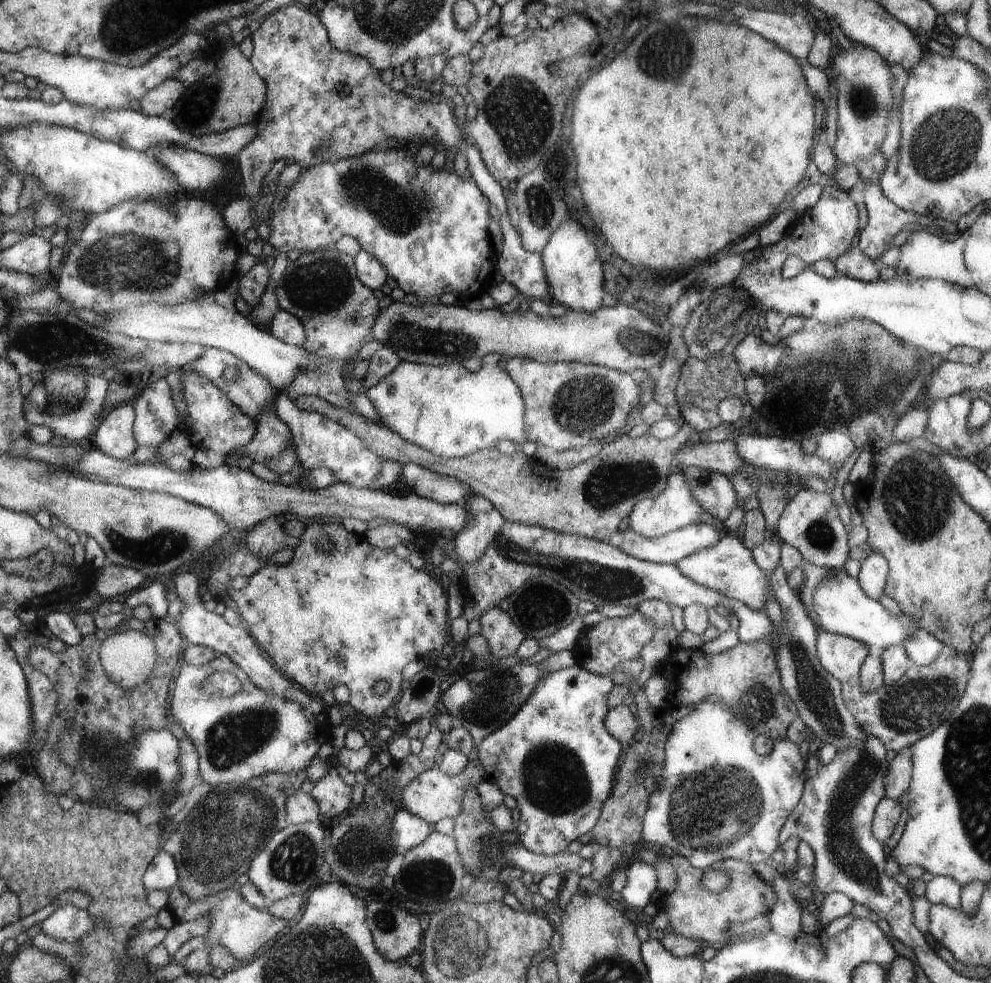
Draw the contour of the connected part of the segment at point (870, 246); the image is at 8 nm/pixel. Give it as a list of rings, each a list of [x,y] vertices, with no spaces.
[[[871,180],[865,182],[861,181],[860,183],[863,194],[863,203],[867,211],[867,223],[865,227],[858,232],[855,238],[854,247],[861,250],[864,255],[867,255],[876,264],[880,265],[879,257],[887,248],[889,248],[893,236],[895,236],[907,222],[909,222],[909,224],[911,224],[911,222],[917,222],[917,224],[921,224],[923,228],[933,226],[931,230],[939,230],[939,232],[945,230],[945,222],[939,220],[939,218],[917,216],[917,213],[915,212],[904,211],[901,210],[901,208],[897,208],[893,202],[887,200],[887,198],[881,194],[878,185],[871,182]]]

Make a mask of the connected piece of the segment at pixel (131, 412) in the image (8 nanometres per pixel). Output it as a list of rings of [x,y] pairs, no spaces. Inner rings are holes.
[[[134,403],[116,406],[107,412],[94,433],[95,447],[109,456],[125,460],[139,448],[134,433],[136,408]]]

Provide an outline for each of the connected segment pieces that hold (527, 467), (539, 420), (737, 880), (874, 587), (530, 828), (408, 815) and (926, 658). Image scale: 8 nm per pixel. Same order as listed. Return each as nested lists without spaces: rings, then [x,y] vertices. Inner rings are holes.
[[[303,395],[294,401],[301,410],[320,412],[330,419],[340,422],[343,426],[349,427],[382,459],[393,460],[401,466],[415,463],[438,473],[456,476],[459,480],[467,483],[475,495],[484,496],[506,521],[537,525],[560,533],[585,535],[587,538],[602,541],[608,541],[611,538],[611,534],[617,530],[619,522],[631,512],[632,506],[636,502],[653,498],[664,489],[666,478],[675,467],[673,453],[696,432],[693,427],[683,422],[682,425],[679,425],[678,430],[666,439],[657,439],[645,434],[636,438],[629,438],[626,434],[619,435],[608,442],[597,454],[590,456],[583,462],[566,469],[556,469],[522,455],[520,448],[510,455],[499,452],[493,446],[490,449],[472,452],[468,457],[445,458],[401,438],[385,424],[382,425],[382,423],[369,420],[359,413],[335,406],[325,399]]]
[[[525,357],[505,360],[504,371],[523,396],[526,440],[551,450],[575,448],[612,435],[624,425],[631,408],[639,407],[640,389],[629,373],[577,361],[538,363]]]
[[[676,854],[670,858],[670,864],[676,874],[675,888],[669,894],[662,894],[661,903],[663,908],[656,910],[651,905],[648,906],[645,914],[654,914],[656,911],[667,912],[668,925],[675,934],[683,934],[688,939],[708,942],[712,947],[717,947],[727,939],[725,932],[734,922],[745,922],[755,915],[769,912],[777,900],[774,888],[761,880],[745,861],[735,859],[723,859],[713,863],[712,870],[726,872],[729,875],[727,886],[717,892],[703,889],[700,885],[701,878],[705,875],[701,869],[693,868],[686,858]]]
[[[871,553],[860,563],[857,574],[859,588],[869,599],[877,601],[884,594],[884,584],[888,573],[888,566],[884,556],[879,553]]]
[[[579,665],[565,667],[556,671],[545,673],[533,687],[532,693],[529,694],[527,700],[516,710],[508,721],[505,721],[500,727],[497,727],[488,737],[485,737],[477,747],[478,760],[484,770],[484,782],[493,783],[503,794],[508,794],[515,799],[516,808],[519,810],[519,819],[515,832],[517,832],[518,842],[528,851],[533,851],[538,855],[553,855],[557,852],[563,852],[570,842],[578,839],[579,836],[589,832],[598,814],[601,805],[609,798],[613,782],[613,774],[615,774],[615,764],[621,756],[621,743],[616,741],[606,730],[603,719],[608,711],[606,698],[609,691],[613,688],[610,677],[605,675],[596,675],[582,669]]]
[[[399,809],[392,824],[393,856],[406,852],[427,840],[435,832],[434,824],[407,809]]]
[[[913,629],[904,638],[902,647],[913,665],[926,665],[938,655],[943,644],[926,630]]]

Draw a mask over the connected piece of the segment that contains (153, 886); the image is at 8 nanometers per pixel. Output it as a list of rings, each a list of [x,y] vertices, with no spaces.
[[[162,850],[153,859],[144,874],[144,886],[151,890],[168,891],[178,883],[179,873],[175,857],[166,850]]]

